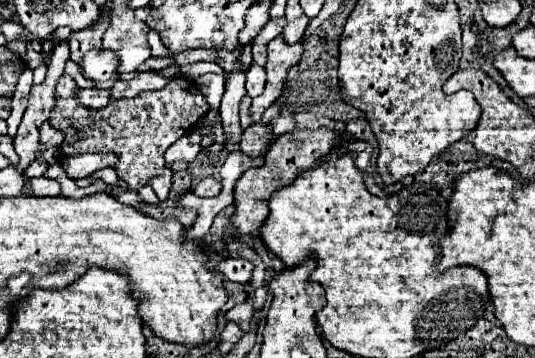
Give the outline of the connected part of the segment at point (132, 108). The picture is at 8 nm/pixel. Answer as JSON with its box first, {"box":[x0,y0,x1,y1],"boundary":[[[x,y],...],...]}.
{"box":[51,74,209,192],"boundary":[[[63,74],[63,80],[59,80],[57,86],[59,106],[55,106],[63,108],[63,112],[51,116],[51,126],[63,132],[59,154],[69,158],[87,152],[113,152],[119,156],[119,162],[115,164],[117,176],[127,182],[129,190],[135,192],[141,186],[147,186],[151,178],[163,174],[165,150],[181,136],[191,132],[209,110],[205,96],[195,88],[193,82],[185,78],[173,78],[159,92],[143,92],[129,100],[109,100],[103,110],[85,108],[77,100],[77,90],[79,86],[75,80]]]}

